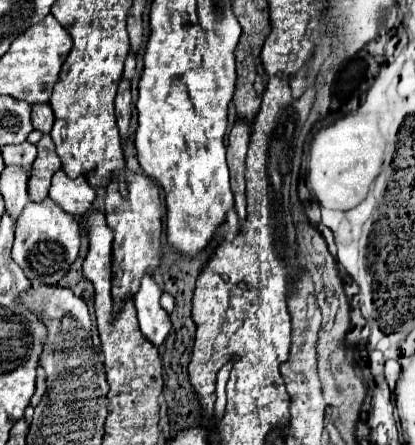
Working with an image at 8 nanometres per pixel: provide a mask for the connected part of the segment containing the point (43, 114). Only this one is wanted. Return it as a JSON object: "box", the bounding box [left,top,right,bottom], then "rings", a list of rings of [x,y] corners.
{"box":[31,103,53,133],"rings":[[[37,103],[37,105],[33,105],[31,121],[33,121],[33,127],[35,129],[39,129],[41,133],[49,133],[51,127],[53,127],[53,111],[51,111],[51,105],[49,103]]]}

